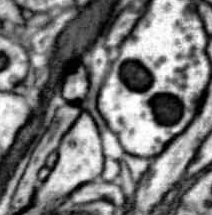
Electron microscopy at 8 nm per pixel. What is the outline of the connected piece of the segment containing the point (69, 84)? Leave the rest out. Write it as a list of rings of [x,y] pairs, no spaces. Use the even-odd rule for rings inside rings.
[[[77,64],[71,68],[65,78],[63,78],[63,98],[69,102],[81,102],[87,94],[89,80],[87,80],[87,70],[83,64]]]

